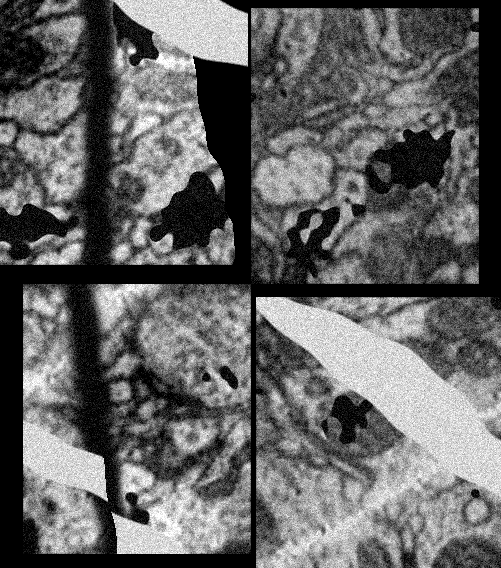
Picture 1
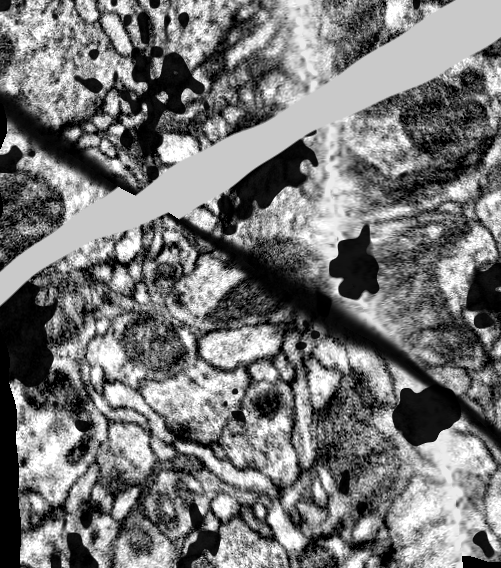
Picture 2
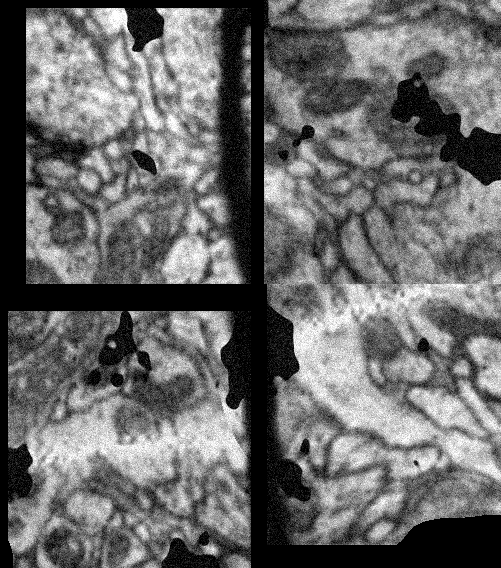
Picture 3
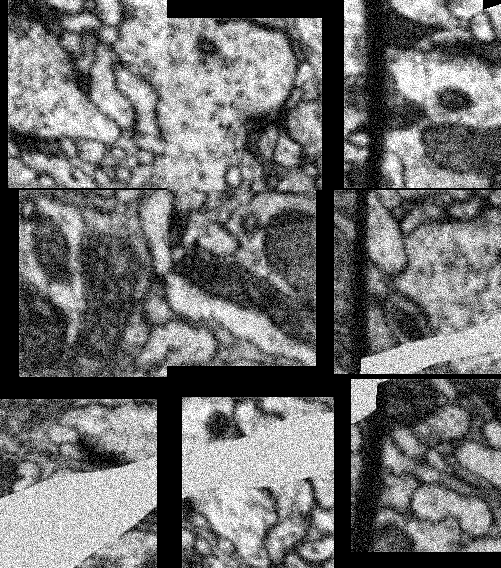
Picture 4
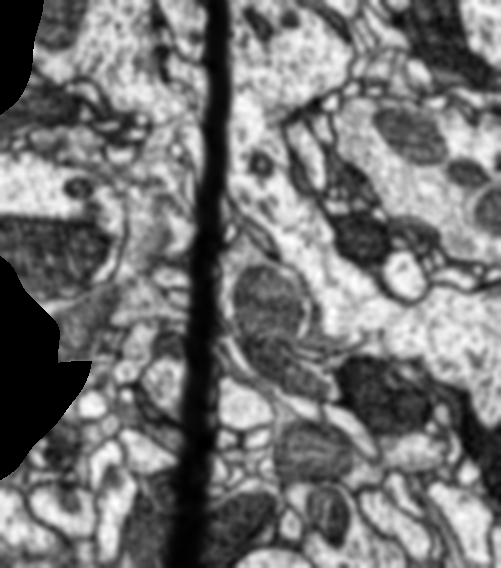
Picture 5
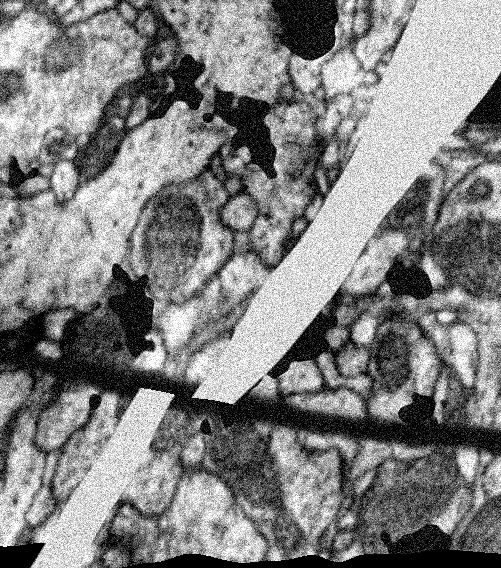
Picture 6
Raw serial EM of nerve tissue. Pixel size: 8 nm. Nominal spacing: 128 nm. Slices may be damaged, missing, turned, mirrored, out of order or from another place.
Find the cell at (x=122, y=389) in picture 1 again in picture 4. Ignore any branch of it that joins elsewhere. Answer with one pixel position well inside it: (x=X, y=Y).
(x=113, y=104)

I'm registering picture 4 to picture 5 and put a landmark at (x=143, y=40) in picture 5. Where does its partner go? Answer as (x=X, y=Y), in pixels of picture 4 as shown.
(x=51, y=66)

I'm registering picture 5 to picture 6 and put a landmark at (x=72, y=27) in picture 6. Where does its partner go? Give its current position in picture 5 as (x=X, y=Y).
(x=407, y=119)

